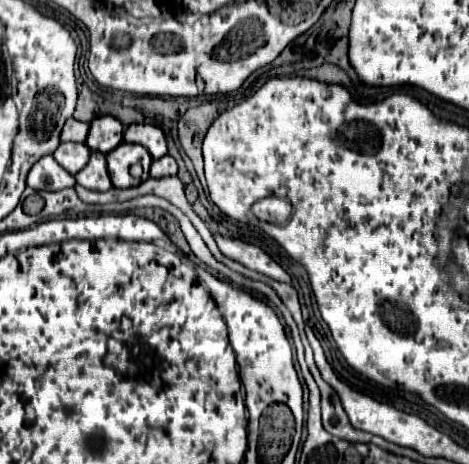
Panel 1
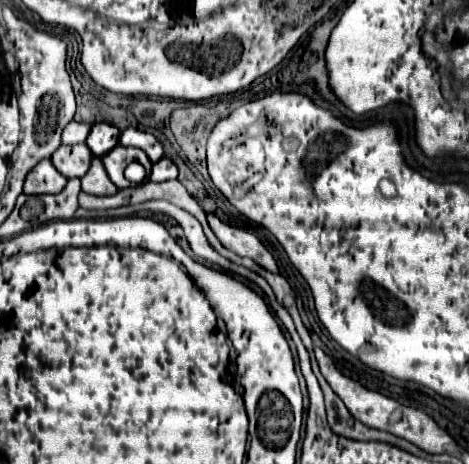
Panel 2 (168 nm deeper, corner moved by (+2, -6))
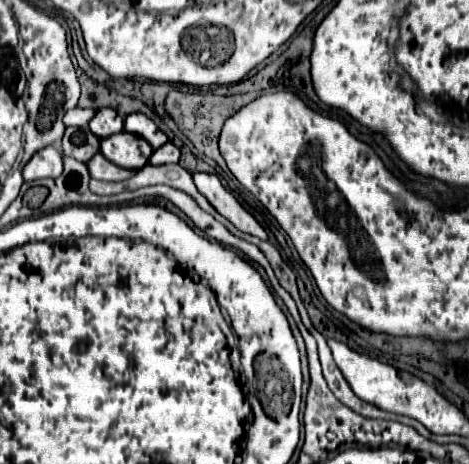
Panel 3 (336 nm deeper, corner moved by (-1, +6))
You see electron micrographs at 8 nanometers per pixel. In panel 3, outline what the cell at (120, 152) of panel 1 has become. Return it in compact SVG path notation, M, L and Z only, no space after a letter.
M117 132L117 134L101 140L101 154L107 160L115 162L117 166L139 170L149 162L149 156L153 154L153 148L139 134Z

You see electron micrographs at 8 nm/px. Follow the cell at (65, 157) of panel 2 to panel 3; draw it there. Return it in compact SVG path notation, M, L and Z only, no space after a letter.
M69 126L63 134L63 152L79 162L89 162L99 152L99 138L77 126Z

